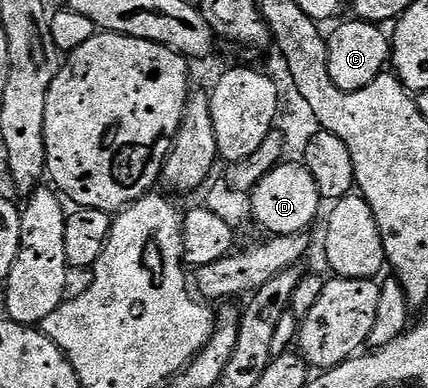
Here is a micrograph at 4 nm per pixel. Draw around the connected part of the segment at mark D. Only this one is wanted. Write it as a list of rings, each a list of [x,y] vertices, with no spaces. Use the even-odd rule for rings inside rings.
[[[282,161],[277,164],[251,193],[253,199],[253,215],[263,230],[274,235],[299,235],[308,232],[309,226],[317,219],[323,200],[315,185],[315,177],[305,168],[304,162],[289,163]]]

